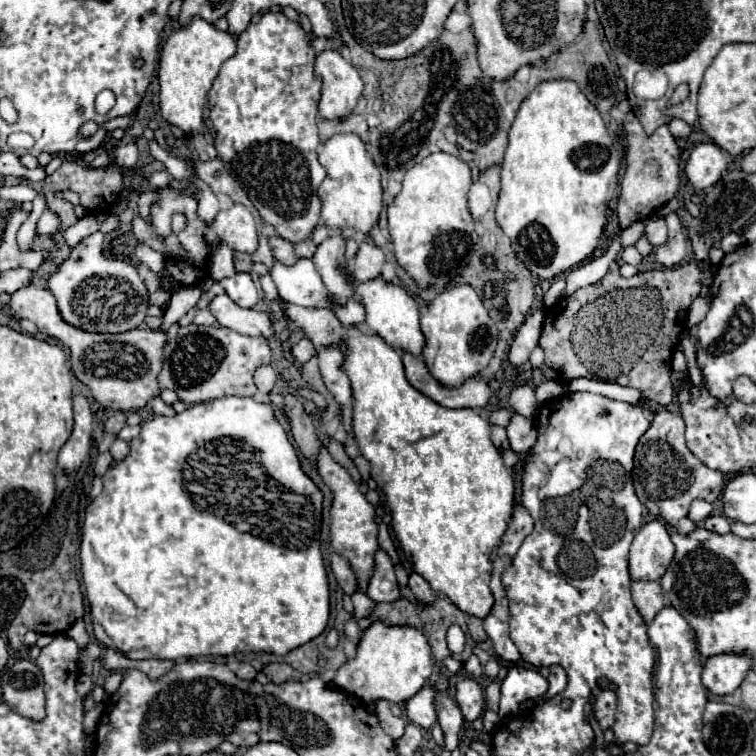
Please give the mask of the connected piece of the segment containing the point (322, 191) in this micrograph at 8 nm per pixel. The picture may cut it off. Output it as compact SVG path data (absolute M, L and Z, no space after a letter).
M349 133L349 135L335 135L329 139L319 153L319 163L325 167L327 177L319 185L317 193L323 203L321 219L327 227L337 229L353 229L357 233L369 233L377 221L379 213L383 209L383 189L381 189L381 177L375 167L375 163L367 157L363 141Z

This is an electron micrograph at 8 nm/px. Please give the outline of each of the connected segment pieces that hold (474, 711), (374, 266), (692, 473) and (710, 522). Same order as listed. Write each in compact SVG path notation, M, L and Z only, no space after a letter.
M465 677L463 681L457 683L457 691L455 691L455 699L459 703L459 709L465 717L465 721L475 721L477 717L483 715L485 711L485 697L483 697L483 689L479 687L479 683L471 677Z
M367 235L357 251L357 257L353 259L353 279L357 283L365 283L365 281L379 277L383 261L385 261L383 251L379 247L375 247L371 237Z
M661 409L655 413L649 429L643 433L635 447L635 459L633 459L633 487L639 497L639 501L647 507L647 511L655 517L661 517L671 527L677 527L679 519L683 519L689 513L689 505L695 499L705 499L713 503L723 485L725 477L723 473L709 469L703 465L685 445L685 425L683 419L667 409Z
M711 515L711 517L703 519L699 525L713 531L713 533L721 533L721 535L731 531L731 521L727 517L723 517L723 515Z

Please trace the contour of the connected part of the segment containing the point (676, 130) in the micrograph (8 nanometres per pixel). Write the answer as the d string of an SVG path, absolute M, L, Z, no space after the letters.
M673 119L673 121L671 121L671 133L673 133L673 137L689 137L691 125L687 125L687 123L681 121L681 119Z

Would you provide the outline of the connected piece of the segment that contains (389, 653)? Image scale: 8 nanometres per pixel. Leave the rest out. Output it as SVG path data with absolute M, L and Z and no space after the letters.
M377 619L361 633L357 655L337 669L333 683L339 689L359 697L363 703L379 699L405 703L425 685L431 671L431 647L419 629L411 625L385 625L381 619Z

